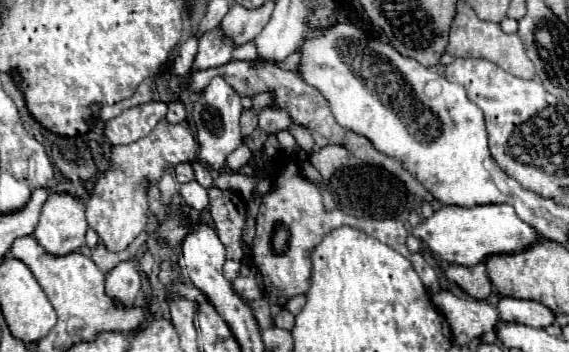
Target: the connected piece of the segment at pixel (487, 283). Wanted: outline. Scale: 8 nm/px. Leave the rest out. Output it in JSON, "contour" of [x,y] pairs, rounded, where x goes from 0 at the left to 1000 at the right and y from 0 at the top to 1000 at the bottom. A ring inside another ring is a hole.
{"contour":[[[838,750],[838,756],[789,756],[782,767],[782,790],[807,807],[824,841],[838,847],[838,852],[852,852],[859,835],[863,835],[863,795],[856,784],[856,761],[852,750]]]}

